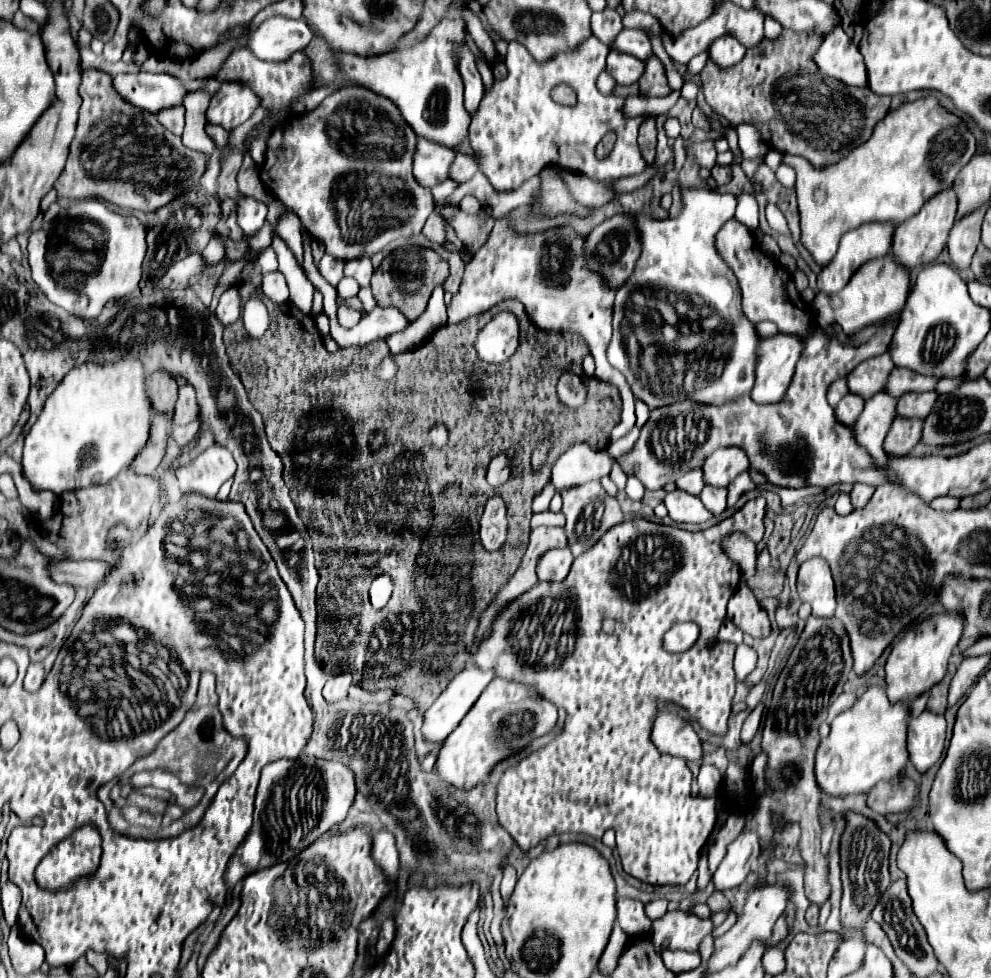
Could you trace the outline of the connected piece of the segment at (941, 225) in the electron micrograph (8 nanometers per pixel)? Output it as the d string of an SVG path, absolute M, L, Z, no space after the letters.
M946 190L946 192L940 192L938 196L932 196L932 200L928 200L924 204L924 208L922 208L922 212L918 212L918 216L912 216L910 220L906 220L906 224L896 226L890 256L908 270L914 270L916 266L932 264L938 258L938 254L942 252L942 248L946 246L954 218L956 218L954 190Z

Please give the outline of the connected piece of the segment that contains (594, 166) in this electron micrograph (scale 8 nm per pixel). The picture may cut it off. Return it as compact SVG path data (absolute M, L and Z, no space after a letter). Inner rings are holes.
M590 36L578 48L558 52L550 60L538 62L522 44L510 42L506 54L508 76L494 82L492 90L486 92L470 124L472 150L480 156L482 172L496 190L518 188L522 182L536 176L546 164L584 172L596 182L642 174L648 168L636 142L644 116L624 118L624 98L604 96L596 88L598 72L604 70L608 52L606 44L596 36ZM558 84L574 88L578 94L574 106L560 106L550 98L550 90ZM608 130L614 130L618 138L612 152L600 160L596 158L594 148Z

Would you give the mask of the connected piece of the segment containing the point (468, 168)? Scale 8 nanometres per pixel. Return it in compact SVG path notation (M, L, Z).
M460 154L460 158L456 158L456 162L450 168L450 178L464 184L466 180L470 180L476 172L480 172L478 168L478 156L474 154Z

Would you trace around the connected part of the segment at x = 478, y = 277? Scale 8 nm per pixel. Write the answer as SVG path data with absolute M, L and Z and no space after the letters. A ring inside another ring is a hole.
M496 218L496 224L486 240L486 244L472 256L466 264L466 272L460 290L454 294L447 306L449 324L456 324L490 310L502 300L516 298L526 306L526 312L536 328L546 332L578 332L596 360L596 378L610 382L620 388L624 402L622 418L612 430L612 440L622 438L636 422L634 416L634 394L626 378L614 370L606 360L606 348L612 336L612 314L616 288L606 288L596 272L586 268L586 258L582 252L584 234L576 232L570 224L548 228L544 232L518 234L512 228L512 218Z

